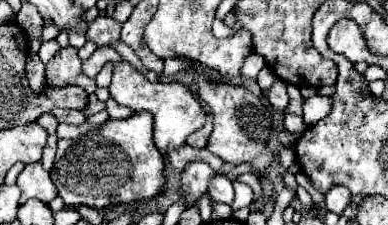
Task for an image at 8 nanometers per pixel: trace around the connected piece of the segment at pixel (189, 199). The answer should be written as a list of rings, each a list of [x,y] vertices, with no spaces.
[[[189,162],[181,172],[181,184],[185,184],[181,198],[185,202],[185,208],[191,208],[195,200],[207,192],[209,178],[217,174],[227,175],[233,168],[232,164],[224,163],[219,172],[213,172],[207,162]]]

